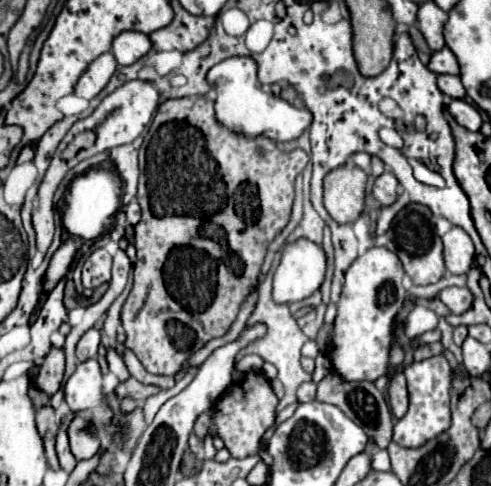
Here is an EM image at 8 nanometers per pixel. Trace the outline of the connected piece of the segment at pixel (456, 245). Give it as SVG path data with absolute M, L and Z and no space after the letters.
M452 226L452 230L442 236L442 242L446 270L452 274L468 274L474 260L474 244L470 236L462 228Z

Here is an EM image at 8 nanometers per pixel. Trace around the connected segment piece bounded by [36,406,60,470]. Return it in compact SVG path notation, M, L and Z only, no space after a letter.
M44 406L44 408L40 408L36 412L36 428L38 428L40 438L44 438L44 450L46 450L48 466L52 470L60 470L60 464L58 464L58 458L56 458L56 450L54 450L58 424L54 420L54 408L52 406Z

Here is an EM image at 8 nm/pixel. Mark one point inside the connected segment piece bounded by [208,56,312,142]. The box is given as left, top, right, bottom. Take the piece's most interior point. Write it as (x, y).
(242, 105)

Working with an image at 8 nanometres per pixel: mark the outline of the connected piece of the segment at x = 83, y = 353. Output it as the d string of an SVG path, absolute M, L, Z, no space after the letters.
M90 328L78 342L76 346L76 358L80 362L88 360L88 358L96 358L98 354L98 346L100 346L100 332L96 328Z

